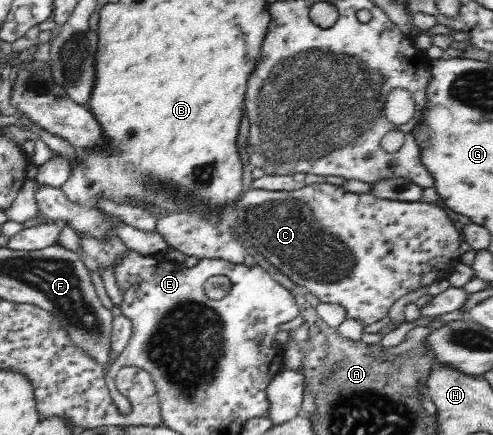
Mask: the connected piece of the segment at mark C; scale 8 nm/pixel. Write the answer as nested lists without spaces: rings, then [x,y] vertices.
[[[319,183],[307,185],[299,190],[291,190],[287,192],[286,190],[265,190],[265,189],[247,189],[241,193],[233,202],[225,203],[223,206],[206,206],[205,201],[202,202],[189,191],[185,191],[180,196],[181,201],[184,202],[186,210],[203,210],[203,212],[195,212],[195,214],[203,214],[209,221],[214,224],[225,224],[229,226],[232,234],[235,233],[237,238],[240,240],[247,240],[250,246],[253,246],[257,252],[263,254],[269,262],[273,263],[281,273],[287,276],[290,280],[293,280],[297,285],[302,288],[306,288],[308,292],[313,293],[317,298],[319,298],[321,303],[329,304],[339,304],[345,309],[346,318],[351,318],[351,320],[357,320],[361,322],[364,326],[369,326],[370,324],[375,324],[383,318],[387,318],[391,306],[415,292],[415,290],[421,290],[421,288],[428,288],[436,282],[447,280],[449,274],[453,272],[454,266],[457,266],[461,262],[461,242],[464,241],[464,236],[461,230],[457,230],[453,218],[447,214],[445,208],[439,208],[437,204],[433,202],[403,202],[403,201],[392,201],[377,198],[371,193],[356,193],[349,192],[343,189],[339,185],[331,185],[329,183]]]

